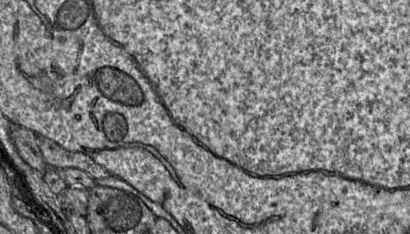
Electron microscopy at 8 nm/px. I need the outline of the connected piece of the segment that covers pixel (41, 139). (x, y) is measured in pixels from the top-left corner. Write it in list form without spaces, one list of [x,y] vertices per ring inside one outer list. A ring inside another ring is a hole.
[[[43,135],[38,136],[38,145],[48,168],[57,170],[78,168],[94,179],[112,176],[104,167],[93,161],[88,155],[78,151],[69,151],[54,140]]]

